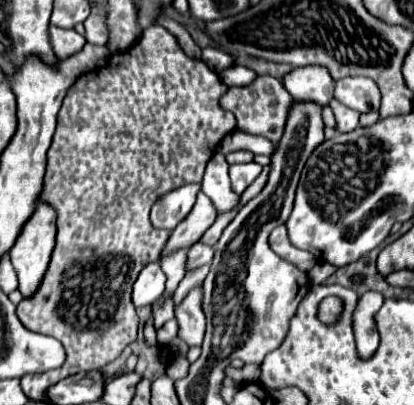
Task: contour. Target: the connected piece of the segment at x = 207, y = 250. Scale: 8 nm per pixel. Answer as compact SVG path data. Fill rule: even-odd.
M198 241L198 245L192 245L190 251L188 251L188 259L186 259L186 271L192 271L192 269L198 269L202 265L208 265L214 257L214 247L210 245L204 245Z

